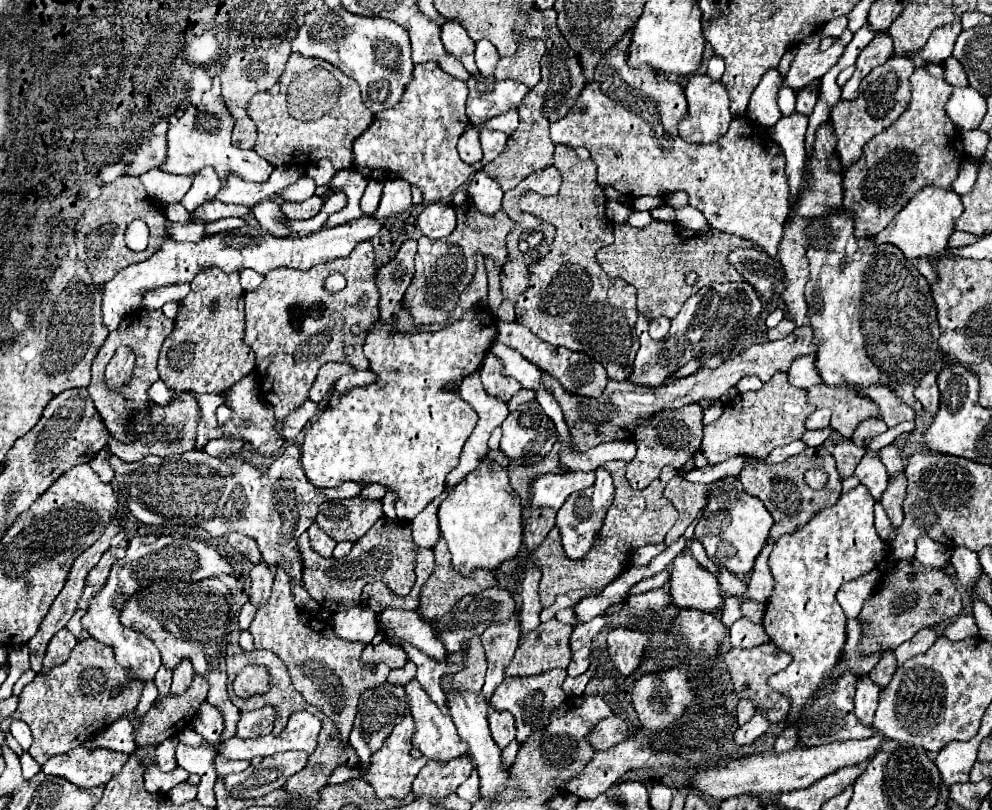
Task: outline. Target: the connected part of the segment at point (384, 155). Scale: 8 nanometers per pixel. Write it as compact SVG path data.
M436 62L416 64L414 82L406 88L404 100L400 100L398 106L376 114L374 122L356 138L356 144L353 145L353 169L368 180L406 180L422 190L424 204L450 198L474 172L498 158L504 152L504 144L508 140L504 132L484 130L480 138L484 150L482 162L466 164L456 150L460 134L470 126L464 112L466 98L466 82L452 78Z

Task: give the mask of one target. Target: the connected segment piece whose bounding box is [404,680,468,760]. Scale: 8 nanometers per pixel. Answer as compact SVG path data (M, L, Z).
M410 680L406 686L406 696L408 696L408 704L410 704L410 710L412 710L412 716L414 716L414 722L416 722L416 732L412 736L412 744L428 758L428 760L452 760L456 756L462 756L468 752L468 746L460 740L458 736L458 730L452 722L452 716L442 712L432 700L430 696L426 694L426 690L420 686L418 680Z

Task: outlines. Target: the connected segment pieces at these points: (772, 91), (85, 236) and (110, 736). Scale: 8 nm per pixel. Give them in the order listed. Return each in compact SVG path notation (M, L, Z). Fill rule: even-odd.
M770 68L760 84L756 86L756 90L750 96L750 104L748 104L748 114L752 120L756 120L760 126L764 128L772 128L780 118L780 110L776 106L776 94L782 86L782 76L778 72L778 68Z
M124 174L124 176L116 178L114 182L106 184L102 188L102 194L86 206L82 224L76 232L78 260L82 260L86 264L88 272L92 274L94 284L100 288L108 280L112 280L118 274L118 270L122 270L124 266L148 260L148 256L152 256L164 244L164 240L172 240L166 232L168 224L170 224L170 220L168 220L168 216L164 216L164 206L150 200L150 196L144 192L144 188L136 176ZM136 218L144 220L150 228L150 244L144 252L134 252L124 242L124 232L126 232L128 224Z
M126 717L118 719L100 732L94 738L94 742L88 742L86 748L108 748L108 750L132 754L137 748L132 723Z

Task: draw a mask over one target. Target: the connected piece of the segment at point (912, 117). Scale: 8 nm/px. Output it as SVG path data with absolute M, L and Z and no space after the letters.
M916 68L910 76L910 90L912 100L906 112L890 128L874 136L864 146L862 158L844 174L844 210L854 216L857 238L875 237L924 186L952 188L958 178L962 158L950 136L960 138L960 134L946 114L952 86L942 78L930 76L924 68Z

